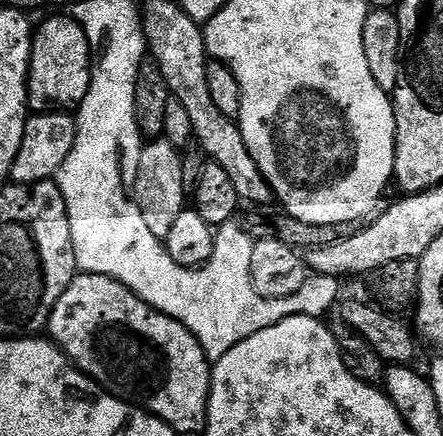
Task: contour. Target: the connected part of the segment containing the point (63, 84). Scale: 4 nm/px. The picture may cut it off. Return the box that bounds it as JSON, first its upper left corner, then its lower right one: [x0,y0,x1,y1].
[26,17,91,114]

